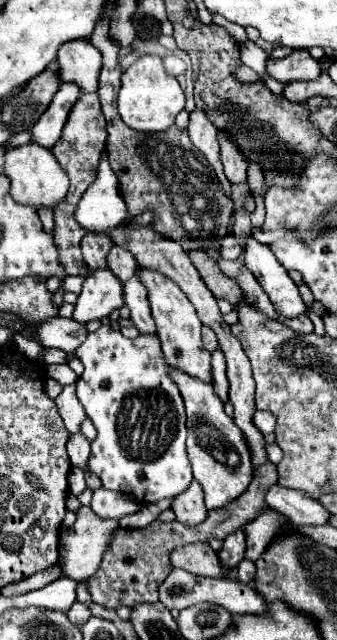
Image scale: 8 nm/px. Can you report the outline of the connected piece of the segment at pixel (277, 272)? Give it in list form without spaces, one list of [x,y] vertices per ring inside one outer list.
[[[248,237],[244,241],[244,263],[260,281],[268,293],[276,311],[284,317],[298,317],[306,313],[306,305],[298,293],[296,283],[288,277],[288,271],[270,253],[270,247]]]

